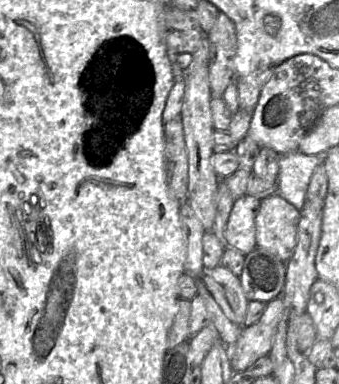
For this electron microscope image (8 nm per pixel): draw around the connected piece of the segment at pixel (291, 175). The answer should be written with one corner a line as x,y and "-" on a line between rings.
298,150
279,156
276,193
299,211
306,202
310,179
323,156
306,155

